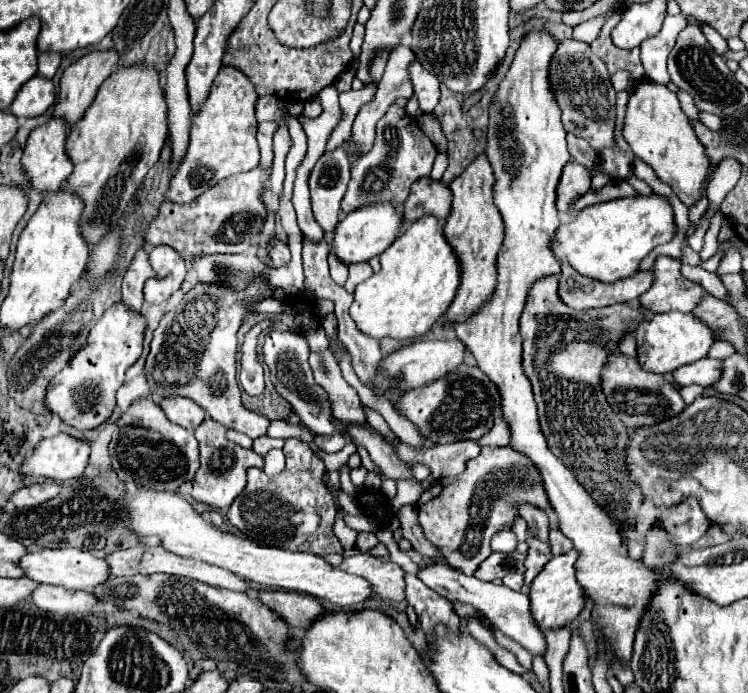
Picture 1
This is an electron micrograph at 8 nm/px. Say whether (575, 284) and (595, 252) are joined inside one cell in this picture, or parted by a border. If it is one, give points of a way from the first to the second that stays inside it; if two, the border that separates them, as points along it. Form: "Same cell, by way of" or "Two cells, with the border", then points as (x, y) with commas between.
Two cells, with the border (562, 263), (571, 266), (578, 274), (586, 278), (605, 283), (614, 283), (618, 280), (629, 278), (638, 271)

